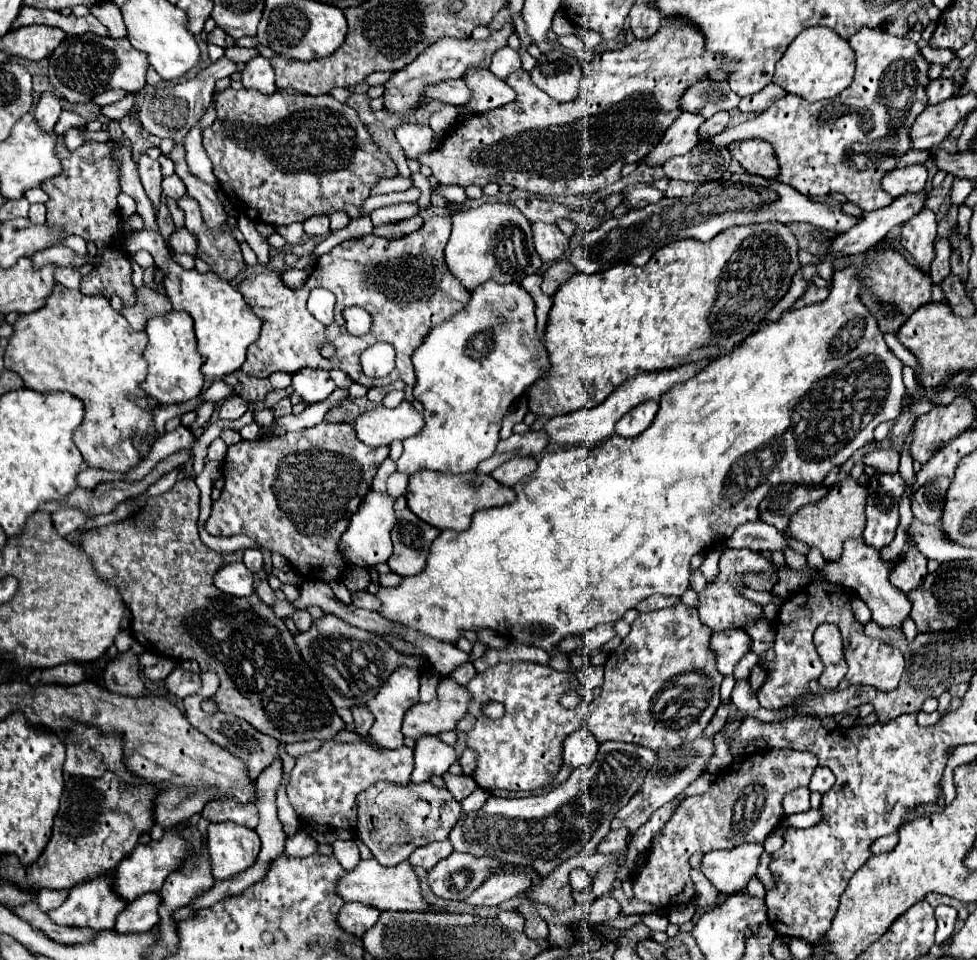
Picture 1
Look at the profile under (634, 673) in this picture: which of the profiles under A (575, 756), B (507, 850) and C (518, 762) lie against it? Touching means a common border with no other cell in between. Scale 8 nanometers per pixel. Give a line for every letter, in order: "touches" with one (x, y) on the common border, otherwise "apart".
A: touches (592, 733)
B: touches (629, 742)
C: touches (588, 710)

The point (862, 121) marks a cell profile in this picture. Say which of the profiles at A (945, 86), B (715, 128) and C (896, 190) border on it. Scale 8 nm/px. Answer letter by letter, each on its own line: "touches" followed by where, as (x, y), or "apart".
A: touches (925, 92)
B: touches (717, 134)
C: touches (882, 186)

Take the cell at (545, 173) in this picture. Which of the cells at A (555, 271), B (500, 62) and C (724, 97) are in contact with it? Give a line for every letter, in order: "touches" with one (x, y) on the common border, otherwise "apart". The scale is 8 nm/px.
A: apart
B: touches (511, 73)
C: touches (685, 92)

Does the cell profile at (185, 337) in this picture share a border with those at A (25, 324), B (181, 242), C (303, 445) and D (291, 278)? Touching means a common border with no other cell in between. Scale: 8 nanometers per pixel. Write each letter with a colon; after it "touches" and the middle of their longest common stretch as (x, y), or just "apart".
A: touches (146, 363)
B: apart
C: apart
D: apart

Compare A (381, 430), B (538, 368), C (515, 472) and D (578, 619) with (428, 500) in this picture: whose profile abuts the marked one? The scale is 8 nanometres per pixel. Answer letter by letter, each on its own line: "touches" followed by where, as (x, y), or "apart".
A: apart
B: touches (442, 471)
C: touches (500, 482)
D: touches (481, 509)

